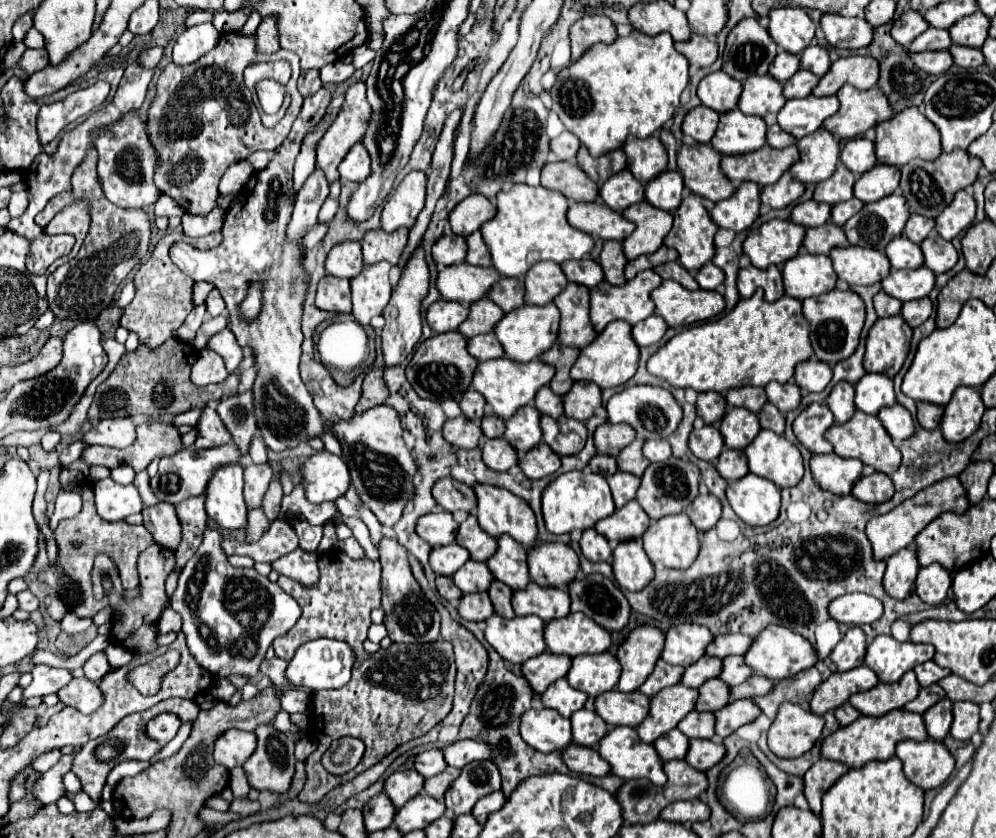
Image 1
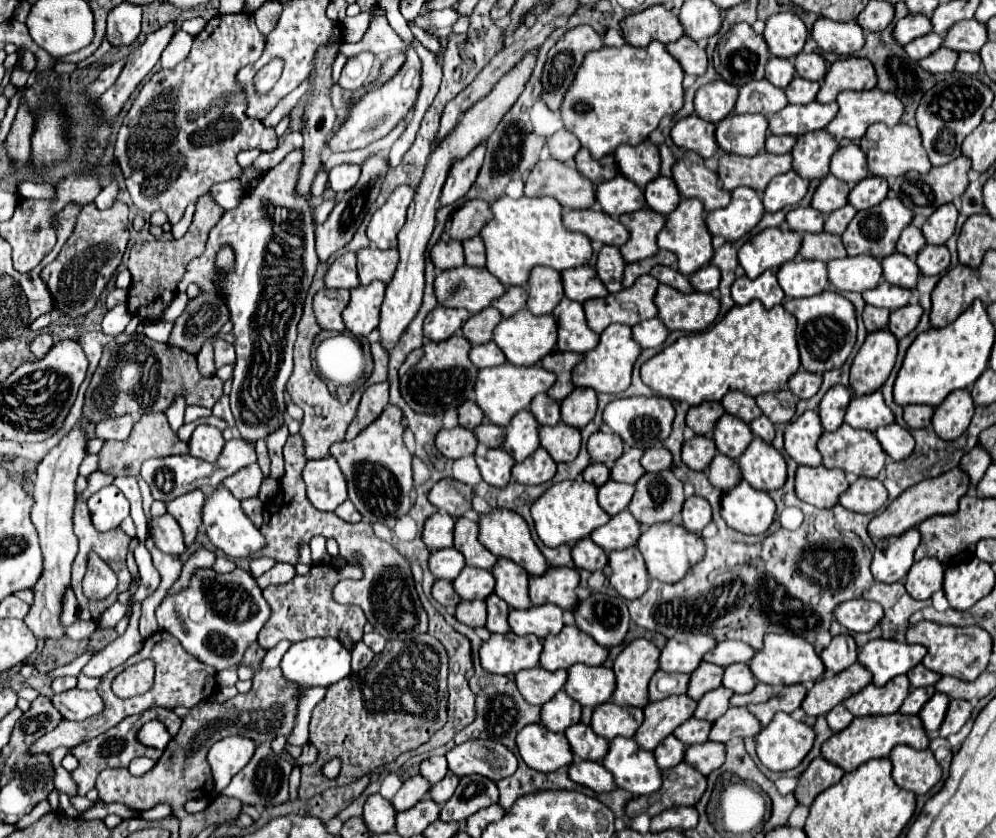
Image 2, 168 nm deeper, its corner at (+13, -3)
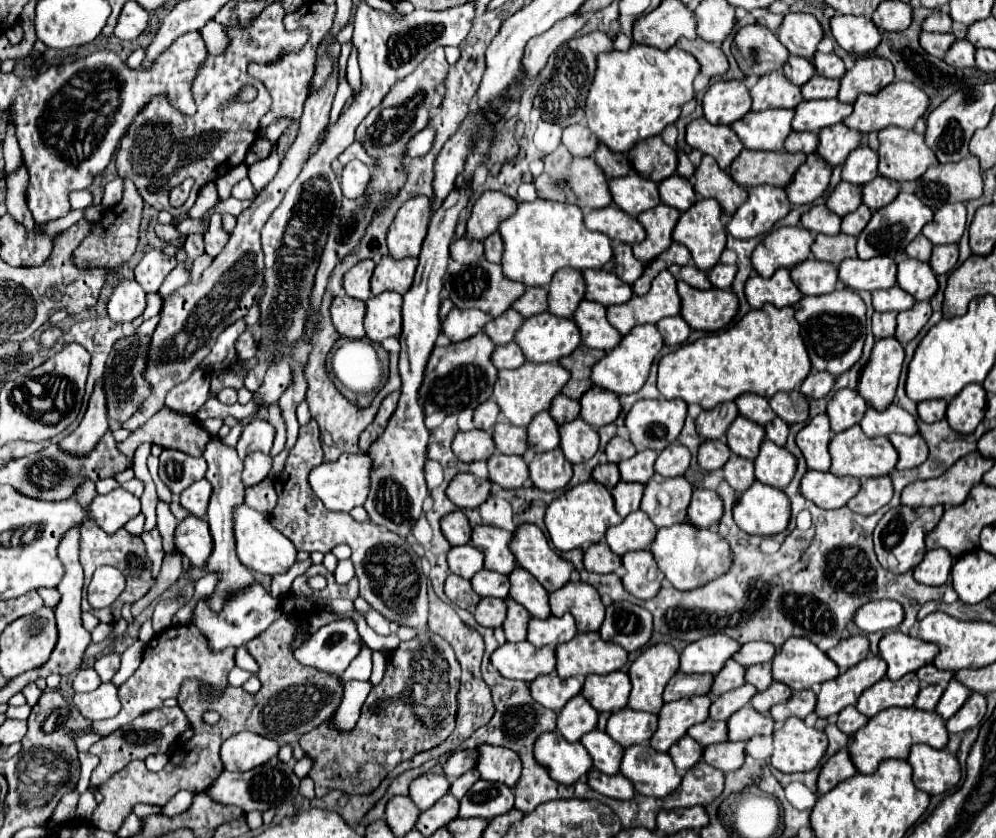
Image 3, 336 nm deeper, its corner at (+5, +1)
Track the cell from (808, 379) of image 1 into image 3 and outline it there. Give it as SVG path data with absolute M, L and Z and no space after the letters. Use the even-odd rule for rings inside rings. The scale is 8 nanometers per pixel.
M811 371L801 385L801 393L809 399L821 399L831 393L833 383L835 383L833 375L827 375L823 371Z

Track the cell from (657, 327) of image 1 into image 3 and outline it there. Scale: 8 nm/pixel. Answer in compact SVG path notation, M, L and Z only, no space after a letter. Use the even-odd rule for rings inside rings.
M681 315L661 319L661 321L657 323L657 329L661 331L665 343L671 345L671 347L683 345L683 343L687 341L687 337L691 335L691 327L687 325L687 321L685 321Z

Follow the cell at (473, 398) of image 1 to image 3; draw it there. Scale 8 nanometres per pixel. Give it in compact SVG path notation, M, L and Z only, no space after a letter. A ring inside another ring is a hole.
M489 399L487 403L481 403L477 409L475 409L475 417L473 417L473 423L477 429L481 431L491 431L499 419L499 405Z

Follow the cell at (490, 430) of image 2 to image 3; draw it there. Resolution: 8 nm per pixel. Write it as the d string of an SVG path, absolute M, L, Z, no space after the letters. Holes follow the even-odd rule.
M499 421L493 429L493 441L495 447L503 455L525 455L529 445L527 445L527 429L515 427L507 421Z

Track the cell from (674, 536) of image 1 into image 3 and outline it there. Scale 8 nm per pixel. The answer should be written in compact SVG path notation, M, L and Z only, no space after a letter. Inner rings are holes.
M679 523L671 527L659 529L651 553L659 565L659 569L665 573L665 579L679 591L689 591L707 585L709 581L725 575L729 567L733 565L733 551L719 533L709 529L693 527L691 523Z

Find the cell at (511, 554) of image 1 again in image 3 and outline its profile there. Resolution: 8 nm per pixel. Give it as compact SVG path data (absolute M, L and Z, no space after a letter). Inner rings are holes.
M517 567L509 575L509 581L511 581L511 591L509 591L511 599L515 599L519 605L523 605L537 619L551 617L549 593L543 591L543 587L539 587L539 583L535 583L533 575L527 575L527 571Z

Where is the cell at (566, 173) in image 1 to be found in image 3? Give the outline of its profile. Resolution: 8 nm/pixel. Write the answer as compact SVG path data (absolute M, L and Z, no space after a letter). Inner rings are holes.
M559 145L553 153L545 157L545 169L535 179L535 187L541 199L575 203L581 209L601 209L613 203L609 181L593 157L573 157L565 145Z

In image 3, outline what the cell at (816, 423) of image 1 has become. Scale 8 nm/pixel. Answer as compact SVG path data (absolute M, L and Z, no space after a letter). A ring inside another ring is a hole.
M827 415L813 417L799 433L797 433L797 447L801 449L807 467L815 471L829 471L831 457L829 457L829 441L831 429Z

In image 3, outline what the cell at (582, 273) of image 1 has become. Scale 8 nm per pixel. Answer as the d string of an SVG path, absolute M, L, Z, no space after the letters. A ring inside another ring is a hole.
M591 269L591 271L583 271L583 277L587 279L585 299L589 299L589 301L597 301L605 307L611 307L611 305L627 303L633 297L631 285L621 281L611 271Z

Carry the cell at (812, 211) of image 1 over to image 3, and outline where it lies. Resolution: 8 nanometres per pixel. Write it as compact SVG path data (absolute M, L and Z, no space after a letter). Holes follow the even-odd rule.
M815 205L811 207L807 213L803 213L801 223L807 231L819 235L839 235L839 225L841 225L841 217L835 215L833 211L829 211L825 205Z

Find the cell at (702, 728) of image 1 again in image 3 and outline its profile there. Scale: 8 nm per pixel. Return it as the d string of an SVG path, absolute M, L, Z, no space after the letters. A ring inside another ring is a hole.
M707 719L707 723L695 725L691 727L691 731L687 731L697 743L701 743L703 747L713 745L713 743L723 743L727 741L727 723L725 721L713 721Z

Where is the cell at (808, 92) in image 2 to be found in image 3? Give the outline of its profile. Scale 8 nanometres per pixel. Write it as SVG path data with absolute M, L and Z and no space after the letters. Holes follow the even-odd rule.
M813 75L803 87L803 99L835 99L839 93L841 81L839 79L829 79L821 75Z

